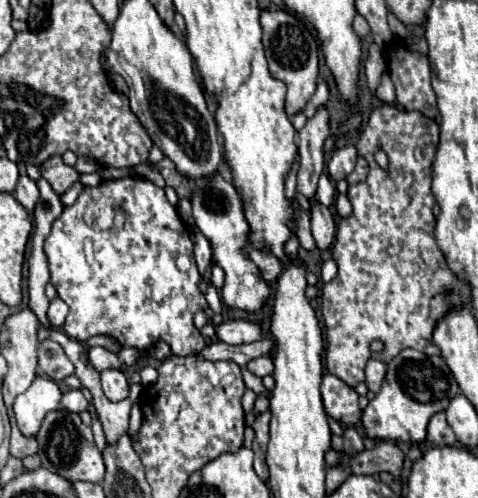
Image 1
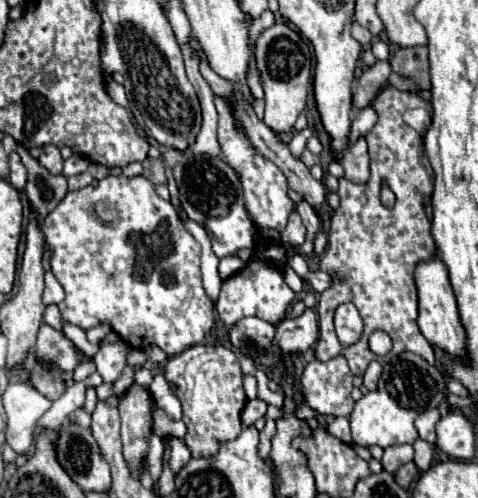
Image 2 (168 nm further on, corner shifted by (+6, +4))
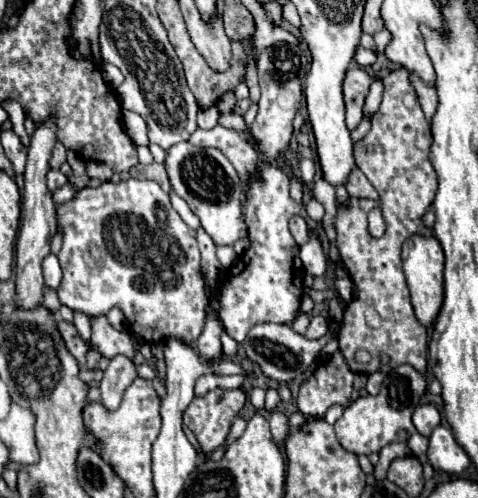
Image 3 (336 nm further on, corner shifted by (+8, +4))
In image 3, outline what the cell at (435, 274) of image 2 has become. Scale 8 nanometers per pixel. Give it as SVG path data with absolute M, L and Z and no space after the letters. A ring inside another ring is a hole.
M434 236L408 238L402 244L402 262L416 318L420 320L422 326L430 328L432 320L436 320L436 312L440 312L440 300L444 300L444 252L440 248L440 242Z

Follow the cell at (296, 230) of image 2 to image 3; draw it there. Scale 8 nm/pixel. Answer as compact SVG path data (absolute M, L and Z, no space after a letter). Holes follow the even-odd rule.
M292 216L292 220L290 220L290 232L292 232L292 236L294 236L294 240L298 244L304 244L308 240L308 226L306 226L306 222L304 222L302 216Z

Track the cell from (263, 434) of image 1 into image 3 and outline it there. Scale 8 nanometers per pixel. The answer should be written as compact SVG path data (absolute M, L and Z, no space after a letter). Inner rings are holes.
M272 412L270 414L270 432L272 432L272 440L276 444L282 444L286 434L288 434L288 418L282 412Z

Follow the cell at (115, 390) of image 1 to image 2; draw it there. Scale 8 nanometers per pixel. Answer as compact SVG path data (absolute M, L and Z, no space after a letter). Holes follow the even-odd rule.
M124 340L118 342L100 342L100 350L94 356L94 362L98 366L100 376L106 384L112 384L120 372L126 366L126 354L130 352L130 346Z

